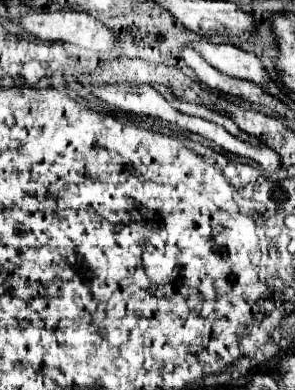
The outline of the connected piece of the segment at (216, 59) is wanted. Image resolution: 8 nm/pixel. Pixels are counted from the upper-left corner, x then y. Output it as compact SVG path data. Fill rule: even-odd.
M206 39L194 41L192 47L200 55L204 55L210 65L218 67L226 75L252 81L264 89L268 87L268 83L272 83L268 69L260 61L260 57L256 57L256 53L252 53L252 51L244 51L232 43L218 43L216 45Z

